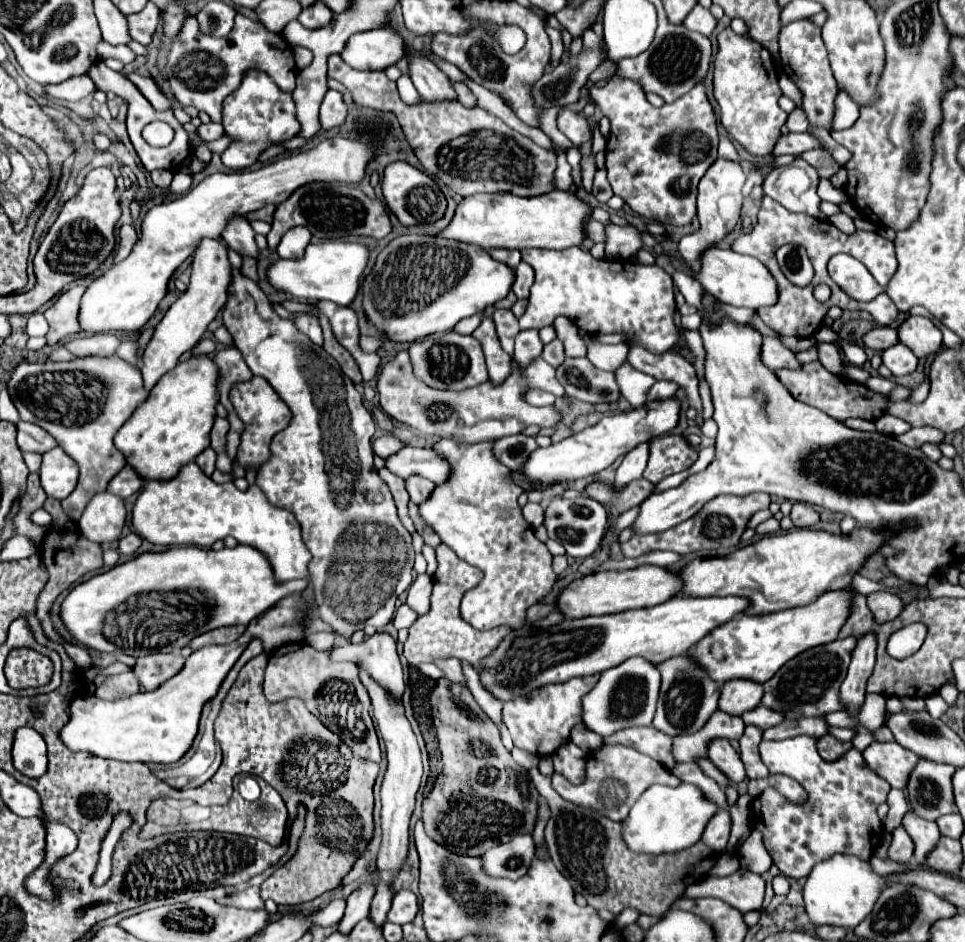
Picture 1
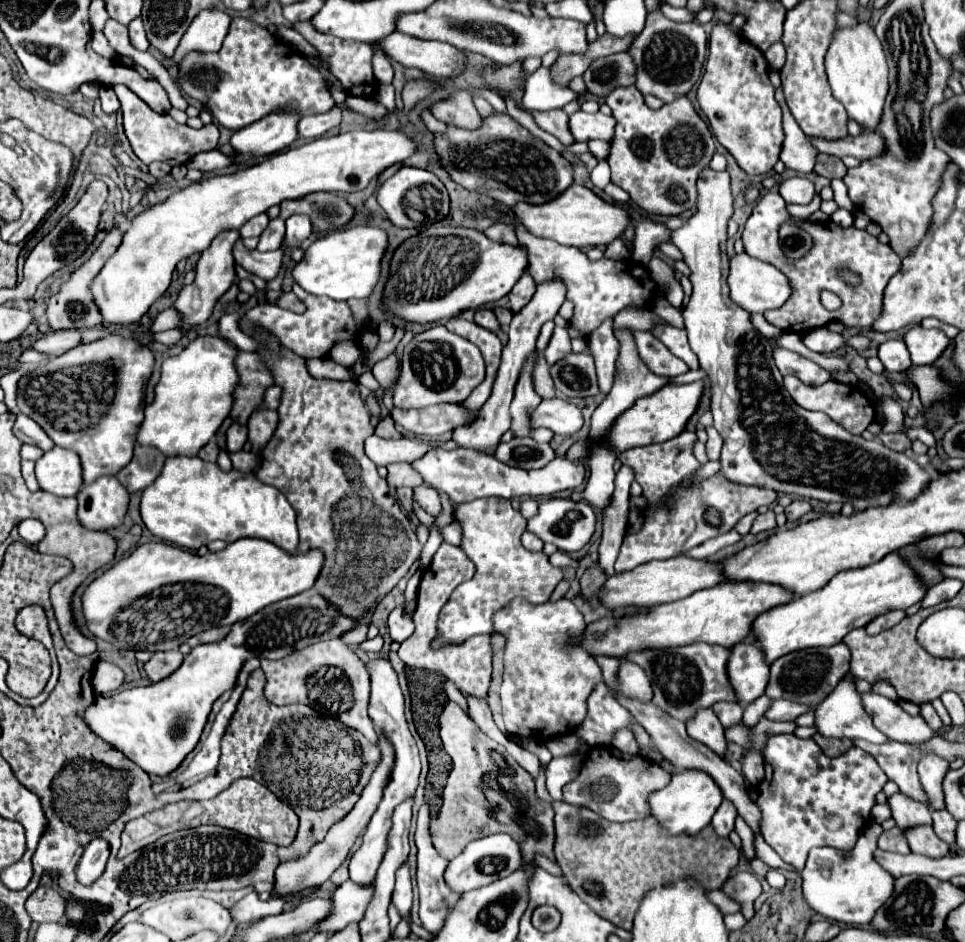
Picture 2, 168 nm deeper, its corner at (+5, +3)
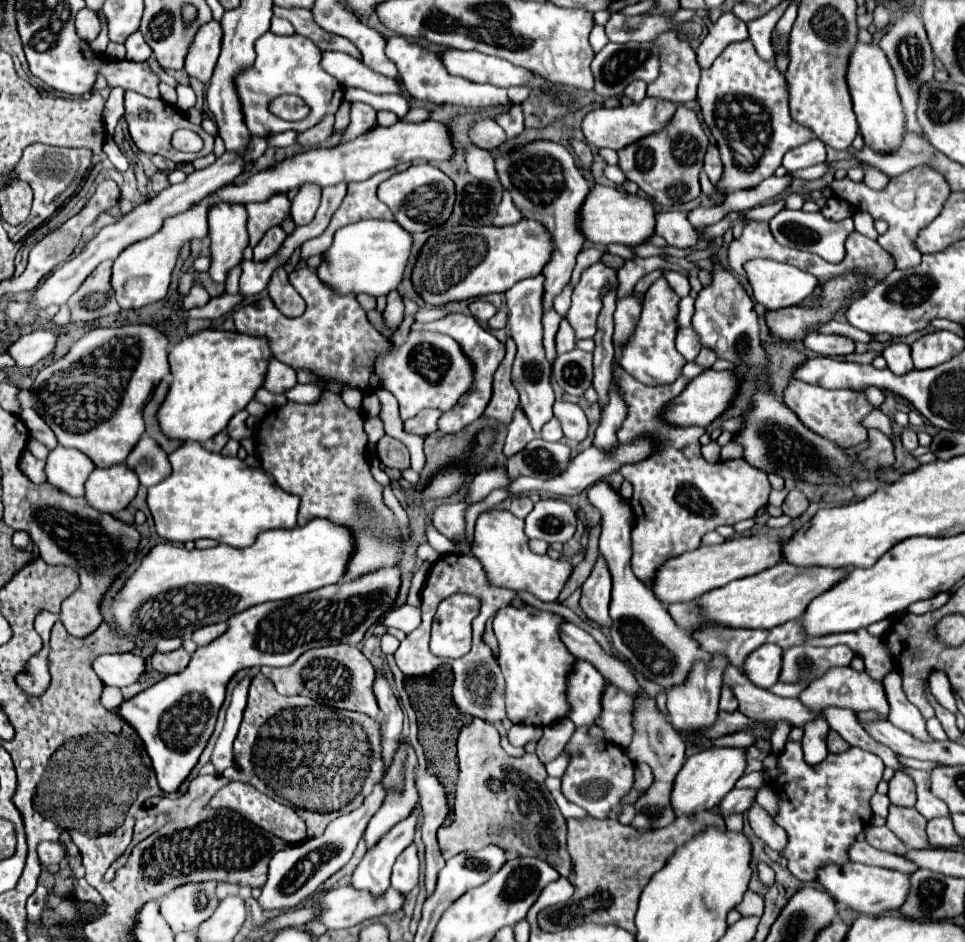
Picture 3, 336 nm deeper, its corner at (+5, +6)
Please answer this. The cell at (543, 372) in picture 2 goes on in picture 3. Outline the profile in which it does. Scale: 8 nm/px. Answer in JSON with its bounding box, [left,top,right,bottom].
[507,276,555,434]

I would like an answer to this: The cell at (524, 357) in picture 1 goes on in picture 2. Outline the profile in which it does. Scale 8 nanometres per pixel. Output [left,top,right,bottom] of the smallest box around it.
[511,355,541,437]

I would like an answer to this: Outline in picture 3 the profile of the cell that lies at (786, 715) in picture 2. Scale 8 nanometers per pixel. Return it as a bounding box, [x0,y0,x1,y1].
[799,666,889,720]

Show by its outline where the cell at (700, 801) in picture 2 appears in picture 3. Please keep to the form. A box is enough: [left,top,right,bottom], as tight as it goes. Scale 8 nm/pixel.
[671,746,745,816]

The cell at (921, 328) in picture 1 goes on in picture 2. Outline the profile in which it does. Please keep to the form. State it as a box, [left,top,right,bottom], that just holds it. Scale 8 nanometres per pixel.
[905,325,949,365]

